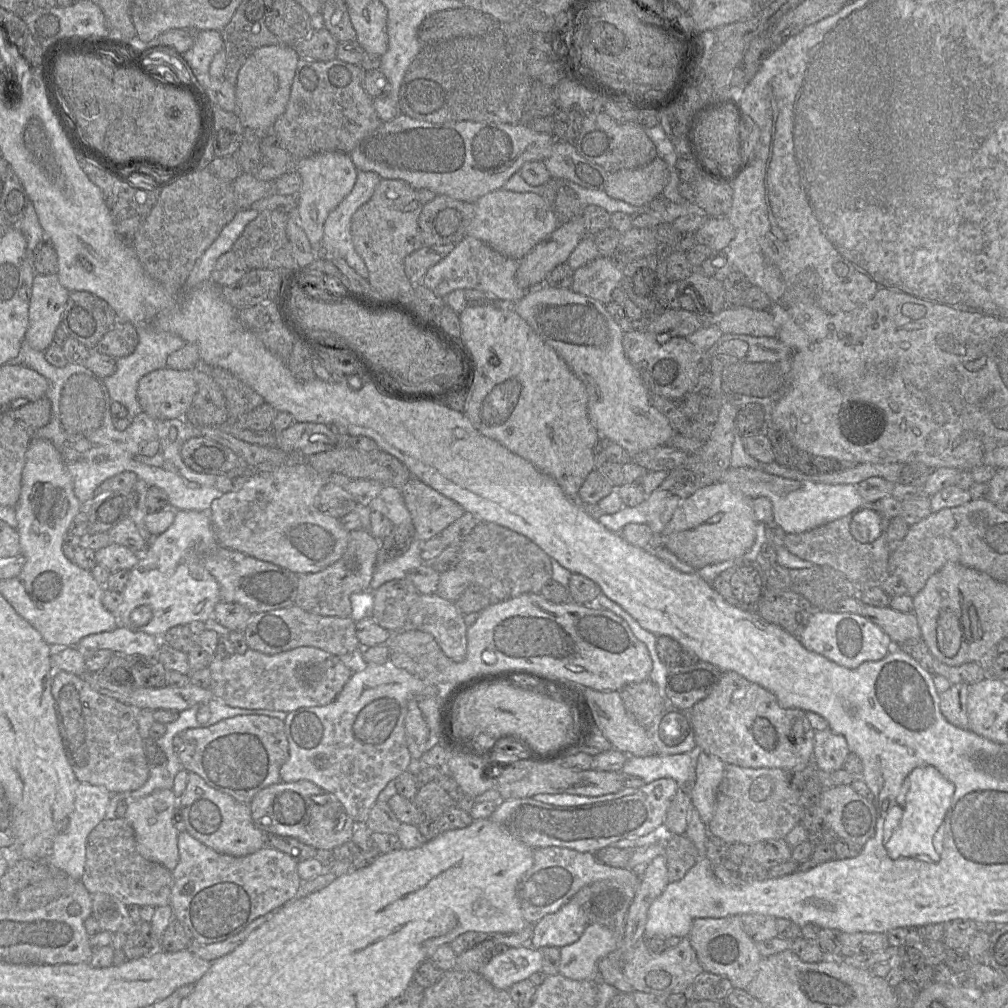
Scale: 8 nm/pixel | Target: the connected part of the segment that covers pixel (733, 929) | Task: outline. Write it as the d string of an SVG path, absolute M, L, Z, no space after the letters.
M740 916L697 918L688 939L703 971L728 979L734 989L746 990L756 976L762 957L756 943L742 929Z

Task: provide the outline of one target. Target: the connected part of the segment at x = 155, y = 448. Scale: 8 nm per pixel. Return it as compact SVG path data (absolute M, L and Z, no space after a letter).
M25 340L18 356L7 364L26 366L47 379L49 387L45 398L51 404L51 418L47 425L34 431L33 436L48 440L59 451L72 476L74 493L83 506L90 503L102 482L125 471L135 473L138 479L144 480L149 487L162 489L169 497L170 508L174 510L207 512L212 501L223 495L223 492L215 487L217 476L198 473L183 462L180 454L182 445L188 439L200 436L200 429L185 419L156 419L142 411L132 419L124 431L119 431L113 425L110 412L112 400L102 378L84 365L68 363L64 367L54 367L47 362L43 352L31 348Z

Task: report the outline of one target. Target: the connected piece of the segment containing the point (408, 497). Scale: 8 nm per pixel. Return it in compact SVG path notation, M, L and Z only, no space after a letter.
M412 476L400 488L414 527L414 539L425 542L441 534L464 514L455 501Z

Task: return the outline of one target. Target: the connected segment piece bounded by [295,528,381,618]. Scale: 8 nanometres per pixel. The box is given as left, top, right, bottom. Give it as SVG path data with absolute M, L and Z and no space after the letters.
M365 529L350 531L347 548L342 557L324 570L316 573L299 574L295 605L321 616L351 617L350 597L370 589L381 541Z

